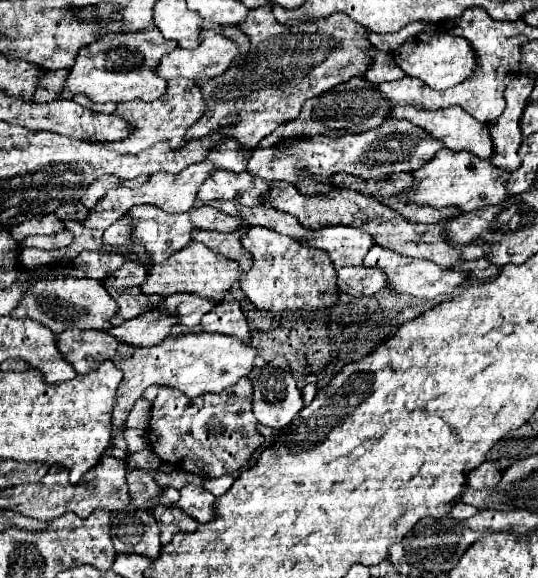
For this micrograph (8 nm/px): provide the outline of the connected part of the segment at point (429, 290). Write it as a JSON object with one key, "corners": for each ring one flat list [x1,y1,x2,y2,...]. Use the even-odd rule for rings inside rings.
{"corners":[[373,245,369,249,369,253,365,255,363,263,367,267,381,267,387,273,387,277,389,277,389,287,391,289,409,293,409,295,413,295,417,299,435,299,435,297,453,293,457,289,457,285,461,285,469,277,467,271,457,271,453,267,439,267,439,265,435,265,429,259,415,259,415,257,399,255,395,251,379,247,379,245]]}

